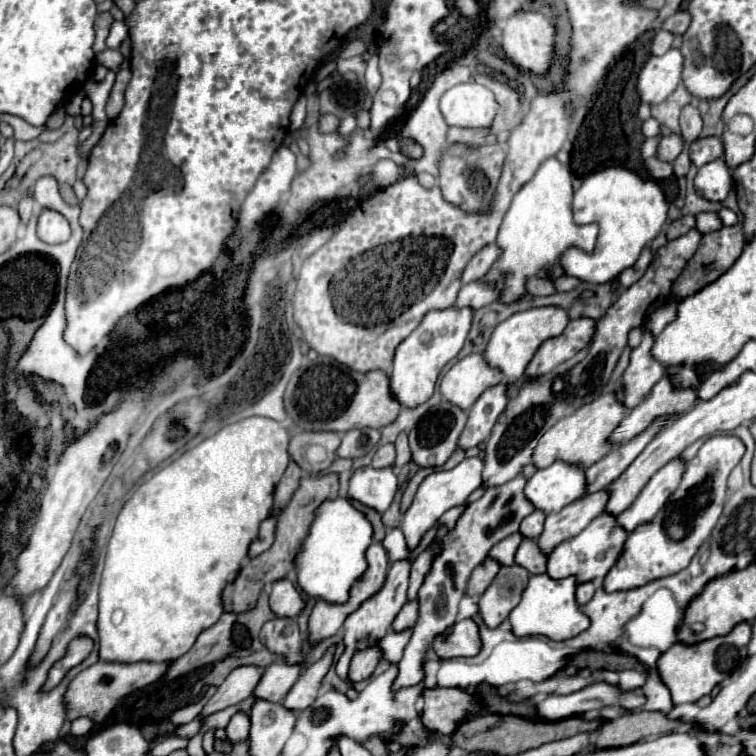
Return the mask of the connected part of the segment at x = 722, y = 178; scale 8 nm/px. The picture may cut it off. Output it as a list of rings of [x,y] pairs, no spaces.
[[[715,159],[703,165],[695,177],[697,195],[709,201],[723,201],[729,195],[731,187],[733,187],[733,179],[729,167],[725,165],[725,159]]]

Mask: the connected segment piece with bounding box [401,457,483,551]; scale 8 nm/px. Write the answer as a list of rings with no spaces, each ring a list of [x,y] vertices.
[[[467,457],[465,461],[461,461],[457,467],[449,469],[449,471],[435,471],[431,473],[419,487],[411,507],[403,513],[403,521],[401,521],[401,531],[405,535],[405,541],[407,541],[407,549],[413,551],[421,537],[439,521],[439,517],[451,509],[453,505],[461,505],[467,501],[467,497],[483,485],[483,477],[481,477],[481,471],[483,471],[483,459],[481,457]]]

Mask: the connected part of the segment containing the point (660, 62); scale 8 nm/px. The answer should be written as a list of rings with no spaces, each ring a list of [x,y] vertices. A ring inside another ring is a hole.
[[[669,49],[665,55],[659,57],[653,55],[641,69],[637,79],[637,91],[641,95],[641,101],[649,105],[665,101],[665,97],[673,93],[675,87],[679,85],[681,71],[683,53],[679,49]]]

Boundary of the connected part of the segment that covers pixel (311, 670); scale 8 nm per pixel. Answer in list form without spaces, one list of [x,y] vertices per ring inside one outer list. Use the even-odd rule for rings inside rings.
[[[331,645],[319,661],[305,667],[305,673],[301,673],[299,681],[293,685],[293,689],[285,697],[285,705],[289,705],[289,709],[297,709],[299,713],[301,709],[309,707],[317,699],[321,681],[325,673],[329,671],[329,667],[333,665],[333,655],[335,655],[335,645]]]

